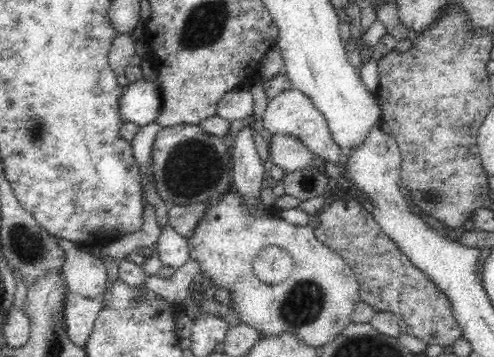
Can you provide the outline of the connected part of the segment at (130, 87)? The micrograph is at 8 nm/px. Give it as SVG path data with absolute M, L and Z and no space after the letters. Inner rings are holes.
M141 78L123 87L118 103L122 124L135 123L143 127L159 115L161 93L156 83Z

